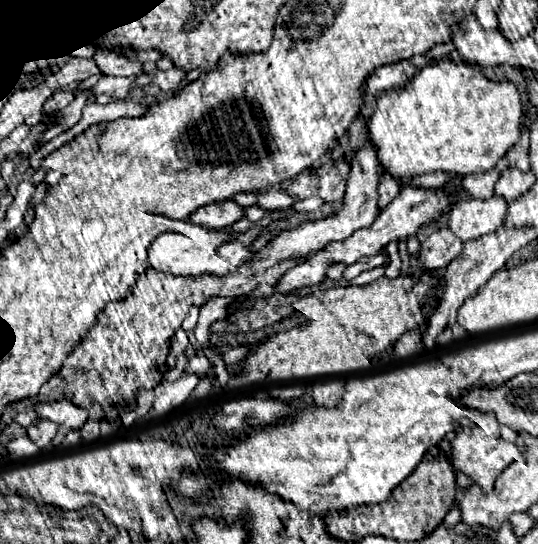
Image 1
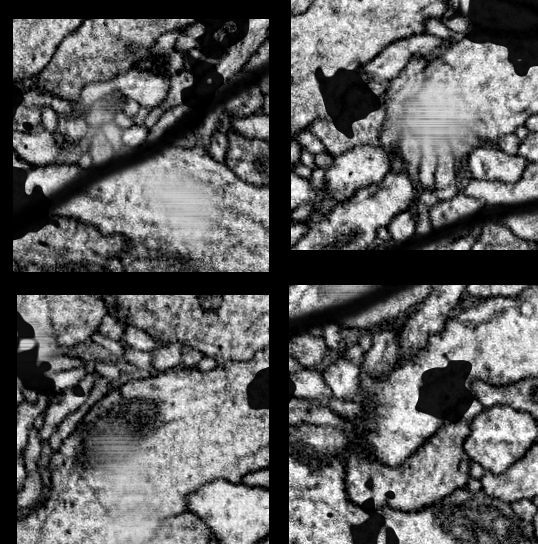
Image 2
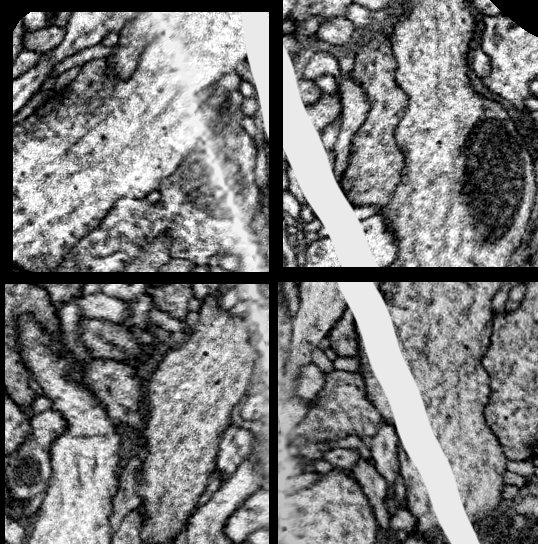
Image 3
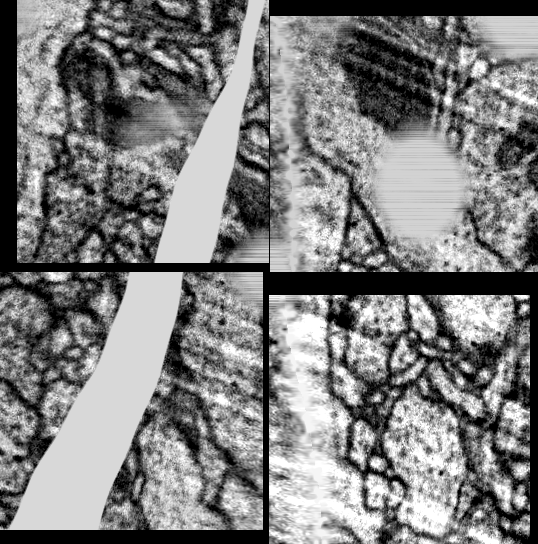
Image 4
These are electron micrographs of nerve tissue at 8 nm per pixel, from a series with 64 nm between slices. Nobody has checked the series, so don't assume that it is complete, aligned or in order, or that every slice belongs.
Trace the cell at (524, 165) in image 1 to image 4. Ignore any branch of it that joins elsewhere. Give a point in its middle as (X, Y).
(396, 491)

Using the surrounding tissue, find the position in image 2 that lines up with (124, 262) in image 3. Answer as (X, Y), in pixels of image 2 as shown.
(299, 406)

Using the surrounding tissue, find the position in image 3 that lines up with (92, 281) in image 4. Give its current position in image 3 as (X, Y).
(135, 326)

